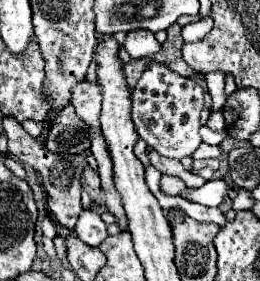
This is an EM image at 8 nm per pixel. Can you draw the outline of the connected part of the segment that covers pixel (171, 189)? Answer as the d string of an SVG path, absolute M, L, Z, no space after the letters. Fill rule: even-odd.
M162 175L160 179L160 190L169 195L179 195L186 188L183 180L179 177Z

